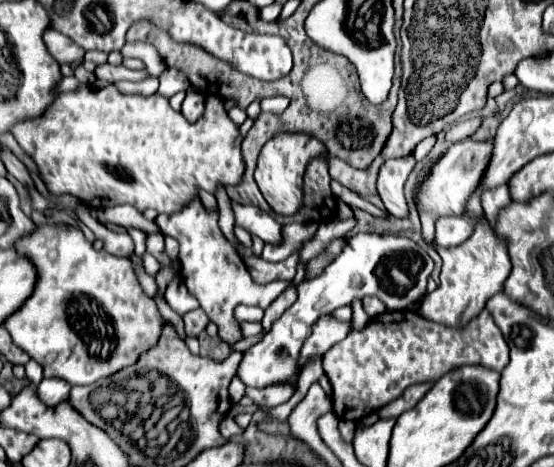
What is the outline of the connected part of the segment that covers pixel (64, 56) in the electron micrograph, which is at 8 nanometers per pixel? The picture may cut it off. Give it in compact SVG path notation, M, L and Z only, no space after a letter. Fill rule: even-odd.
M48 29L44 33L44 43L48 47L48 51L52 53L52 57L64 65L64 63L74 63L74 61L82 61L84 59L84 49L80 45L74 45L74 41L70 41L70 37Z

